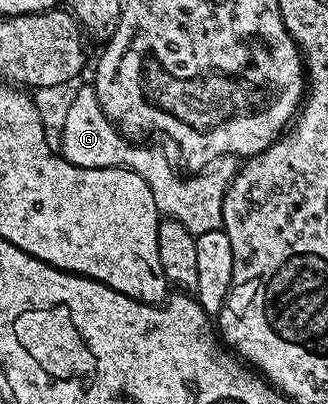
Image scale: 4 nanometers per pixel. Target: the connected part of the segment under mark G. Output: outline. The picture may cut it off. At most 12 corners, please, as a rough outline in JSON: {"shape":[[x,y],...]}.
{"shape":[[84,86],[58,150],[83,170],[133,170],[165,219],[191,234],[223,227],[237,171],[224,160],[185,176],[131,146]]}

